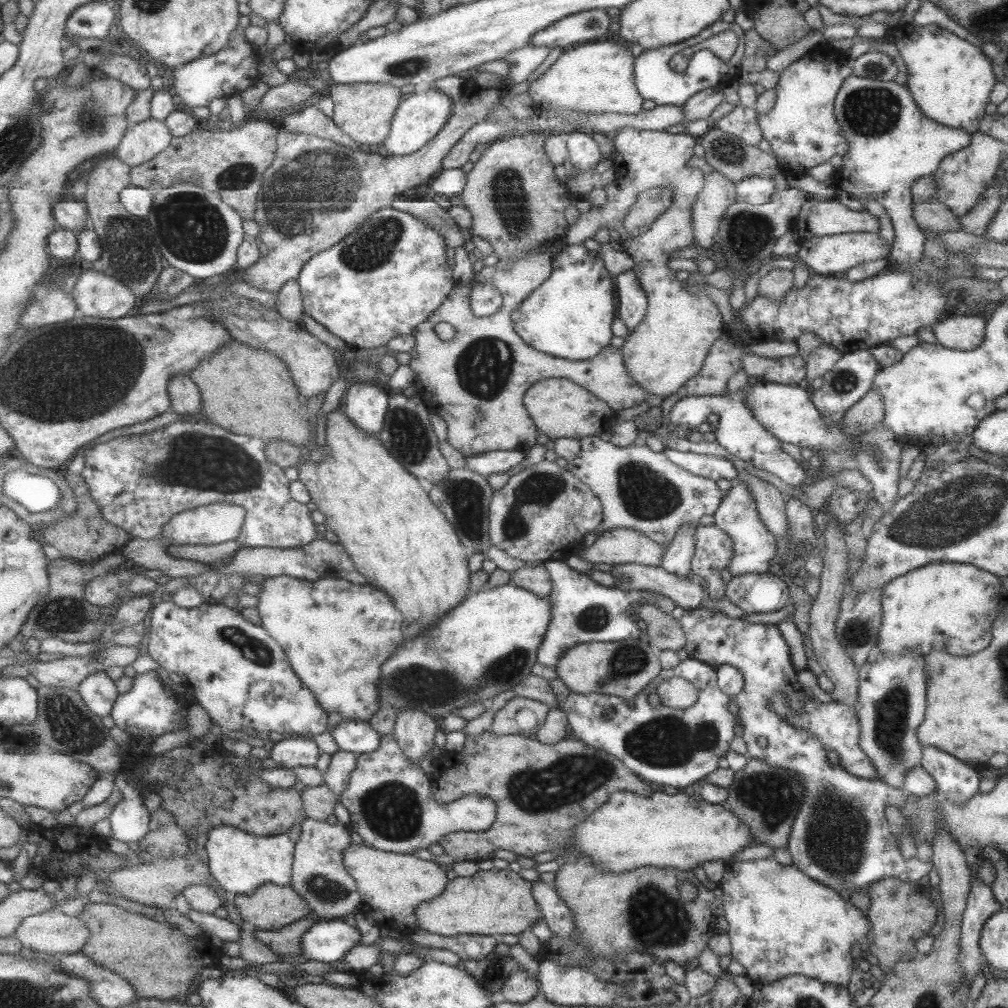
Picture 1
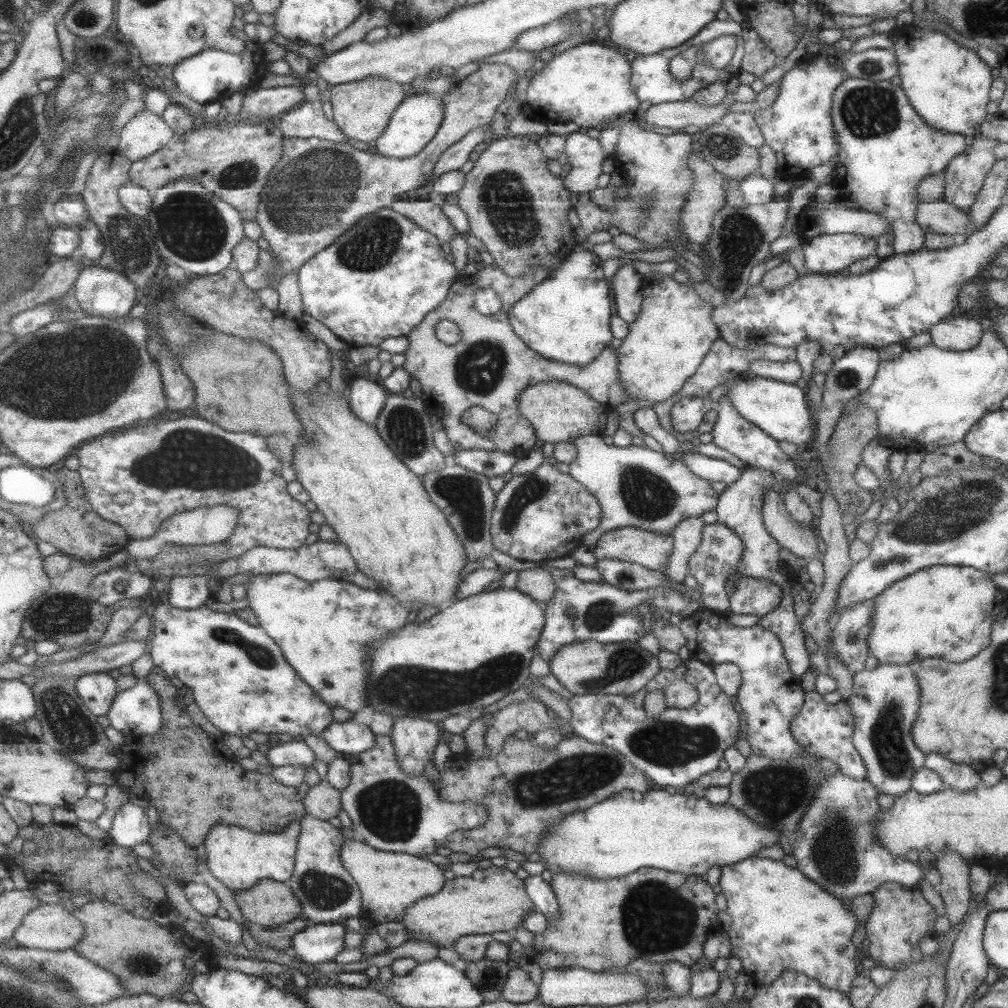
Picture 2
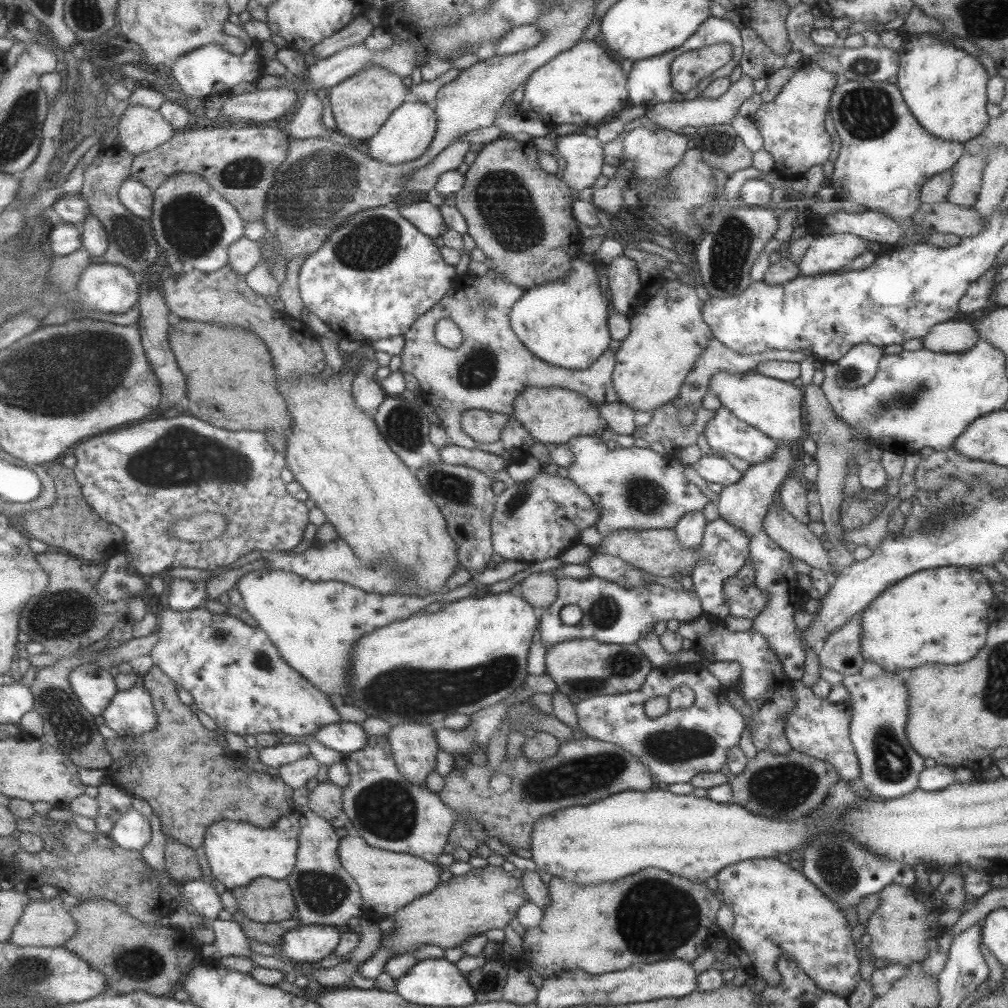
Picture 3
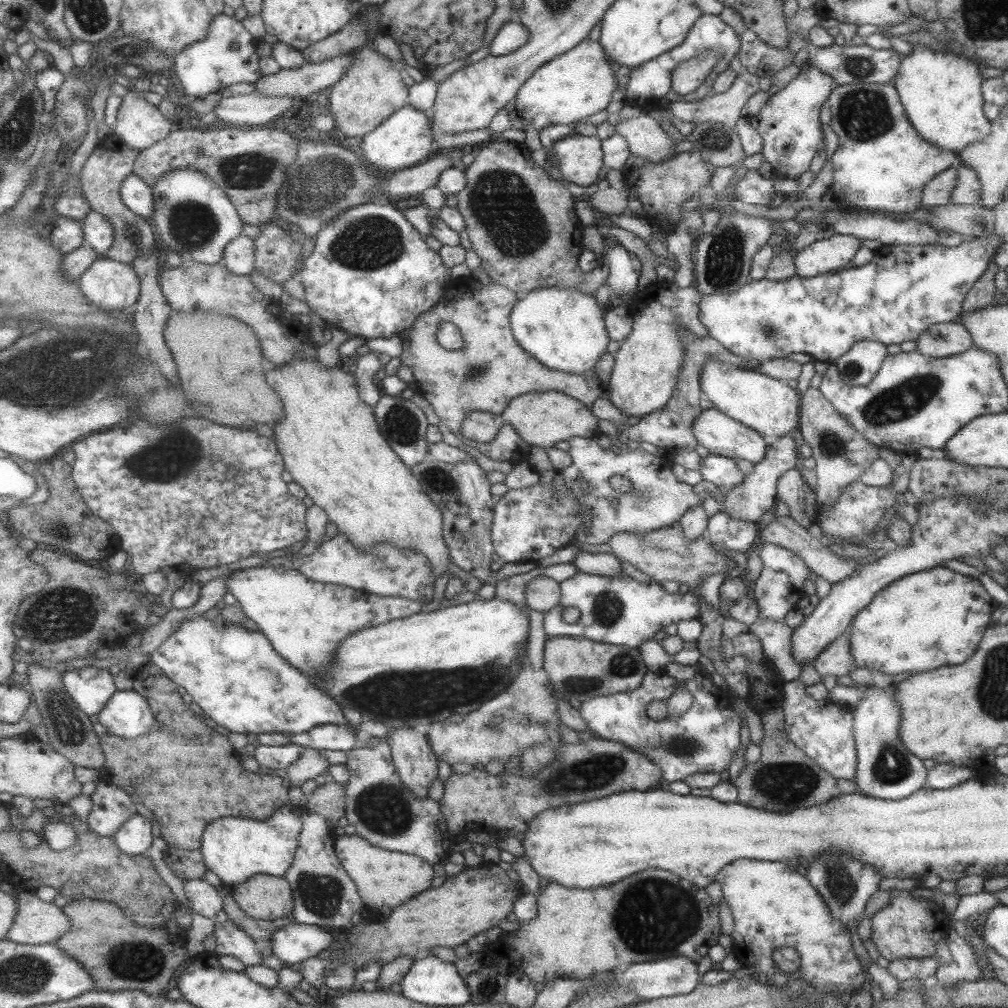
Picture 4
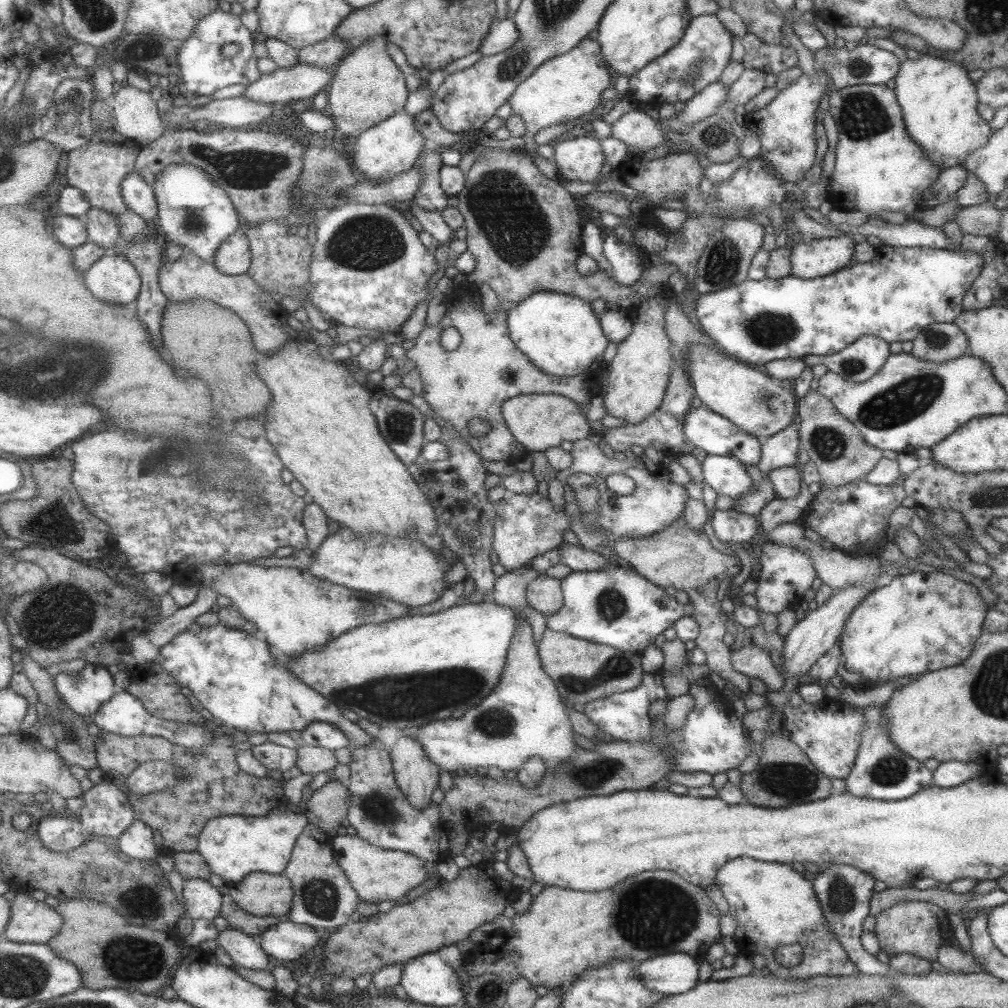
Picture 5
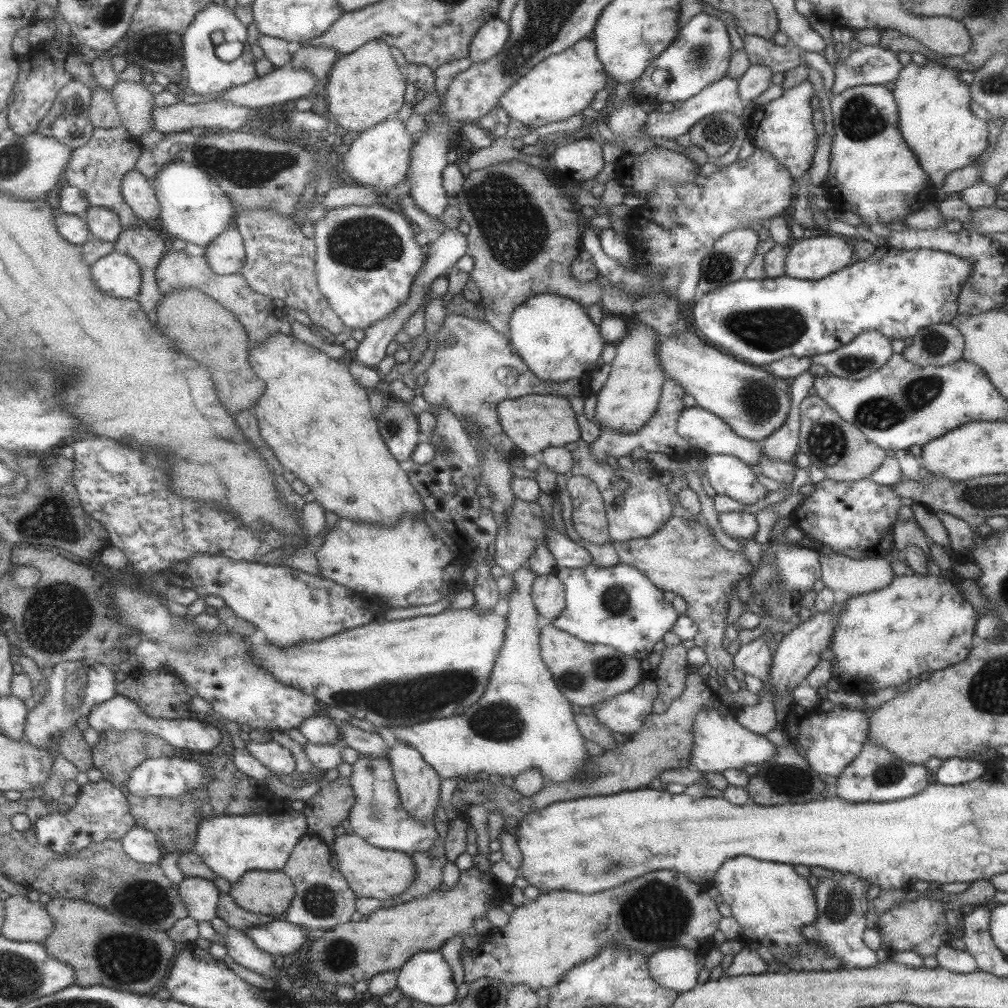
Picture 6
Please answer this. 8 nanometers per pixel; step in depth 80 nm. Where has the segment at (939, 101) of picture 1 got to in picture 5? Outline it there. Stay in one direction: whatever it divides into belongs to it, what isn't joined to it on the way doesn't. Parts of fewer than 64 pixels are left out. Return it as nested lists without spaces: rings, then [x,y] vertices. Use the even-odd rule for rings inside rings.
[[[920,54],[919,59],[906,59],[900,64],[894,77],[894,93],[899,103],[905,131],[921,147],[926,157],[941,172],[945,168],[961,165],[965,156],[985,146],[991,134],[989,122],[980,117],[976,106],[979,104],[975,82],[969,80],[969,72],[959,63],[933,58],[933,55]]]

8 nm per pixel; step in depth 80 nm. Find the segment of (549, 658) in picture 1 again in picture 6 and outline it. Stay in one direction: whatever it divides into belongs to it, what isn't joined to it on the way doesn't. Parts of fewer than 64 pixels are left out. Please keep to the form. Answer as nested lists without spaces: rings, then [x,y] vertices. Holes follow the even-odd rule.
[[[618,562],[601,568],[592,563],[577,568],[558,567],[556,577],[564,586],[565,609],[555,621],[551,621],[551,624],[559,630],[567,631],[581,642],[607,645],[625,656],[640,661],[652,652],[653,644],[662,640],[663,634],[672,629],[673,623],[678,618],[672,604],[663,599],[663,591],[659,590],[638,568],[629,564]]]

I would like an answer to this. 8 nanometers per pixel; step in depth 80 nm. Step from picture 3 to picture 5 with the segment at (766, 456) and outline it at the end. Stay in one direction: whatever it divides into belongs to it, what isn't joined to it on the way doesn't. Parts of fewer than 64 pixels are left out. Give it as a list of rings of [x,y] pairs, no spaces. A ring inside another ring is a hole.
[[[697,407],[688,410],[684,414],[682,422],[684,437],[695,448],[701,448],[706,454],[732,456],[742,462],[743,465],[758,465],[761,456],[761,444],[754,437],[745,434],[740,428],[731,424],[726,418],[711,412],[707,407]]]

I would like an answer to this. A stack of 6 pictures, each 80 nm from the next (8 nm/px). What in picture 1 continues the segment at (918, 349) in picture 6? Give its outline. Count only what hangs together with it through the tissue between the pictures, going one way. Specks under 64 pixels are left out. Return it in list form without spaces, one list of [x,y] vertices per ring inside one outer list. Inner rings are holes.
[[[951,315],[935,323],[932,333],[936,342],[953,350],[973,350],[981,344],[984,337],[986,321],[979,315]]]

